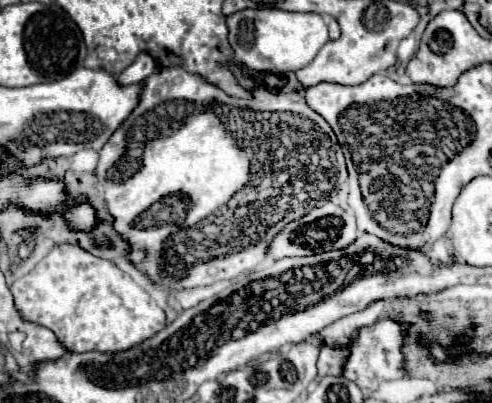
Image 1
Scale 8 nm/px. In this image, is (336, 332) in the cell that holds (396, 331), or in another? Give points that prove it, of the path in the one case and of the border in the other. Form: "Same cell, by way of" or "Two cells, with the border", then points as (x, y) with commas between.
Two cells, with the border (347, 346), (354, 342), (360, 328), (372, 325), (383, 316)

